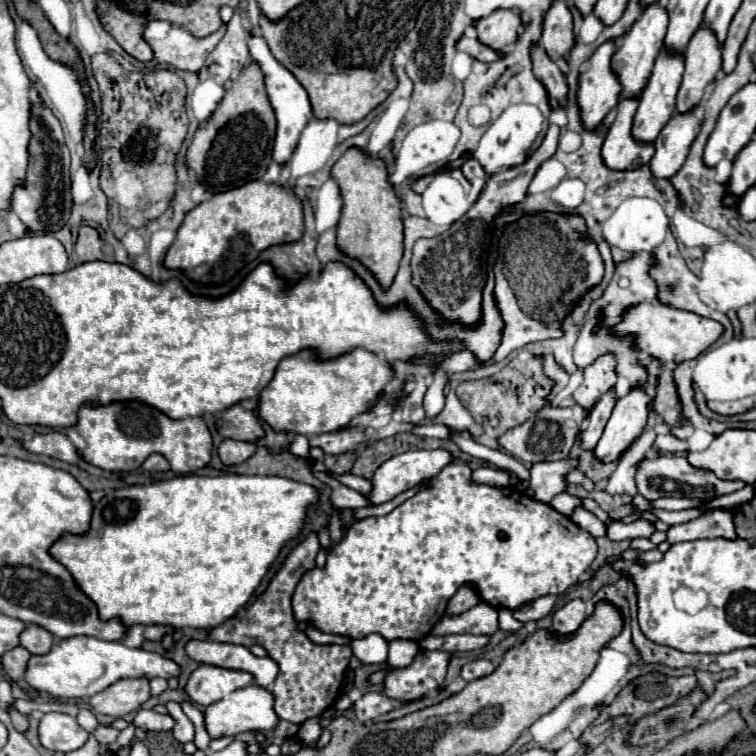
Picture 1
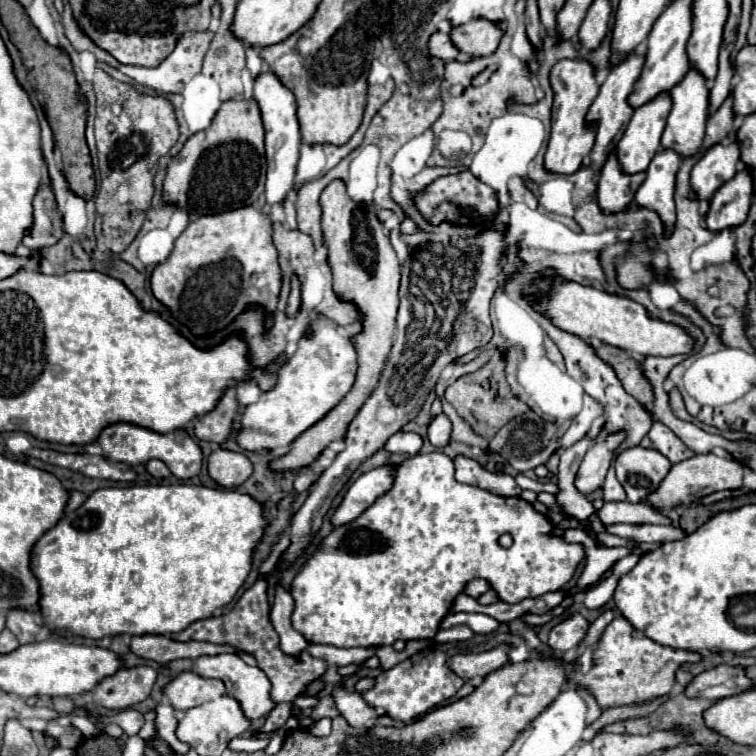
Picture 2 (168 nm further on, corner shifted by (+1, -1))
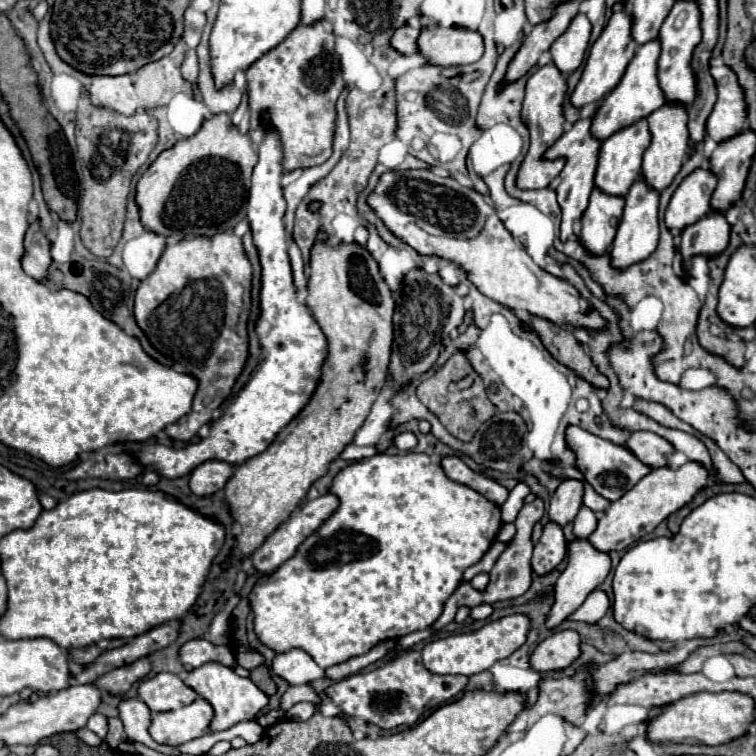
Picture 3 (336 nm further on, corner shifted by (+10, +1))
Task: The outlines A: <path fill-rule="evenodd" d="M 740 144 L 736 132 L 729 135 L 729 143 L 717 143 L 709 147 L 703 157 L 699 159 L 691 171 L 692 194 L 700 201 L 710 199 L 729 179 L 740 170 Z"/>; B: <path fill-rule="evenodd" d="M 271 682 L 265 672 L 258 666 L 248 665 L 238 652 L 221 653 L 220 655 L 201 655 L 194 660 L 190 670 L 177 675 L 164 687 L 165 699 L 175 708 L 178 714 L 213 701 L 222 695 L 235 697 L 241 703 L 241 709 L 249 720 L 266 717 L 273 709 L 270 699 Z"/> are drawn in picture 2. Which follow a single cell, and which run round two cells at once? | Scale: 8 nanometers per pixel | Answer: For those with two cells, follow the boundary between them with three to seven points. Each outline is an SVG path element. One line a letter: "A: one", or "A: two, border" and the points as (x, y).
A: one
B: two, border (191, 669), (202, 676), (219, 679), (224, 684), (226, 693)

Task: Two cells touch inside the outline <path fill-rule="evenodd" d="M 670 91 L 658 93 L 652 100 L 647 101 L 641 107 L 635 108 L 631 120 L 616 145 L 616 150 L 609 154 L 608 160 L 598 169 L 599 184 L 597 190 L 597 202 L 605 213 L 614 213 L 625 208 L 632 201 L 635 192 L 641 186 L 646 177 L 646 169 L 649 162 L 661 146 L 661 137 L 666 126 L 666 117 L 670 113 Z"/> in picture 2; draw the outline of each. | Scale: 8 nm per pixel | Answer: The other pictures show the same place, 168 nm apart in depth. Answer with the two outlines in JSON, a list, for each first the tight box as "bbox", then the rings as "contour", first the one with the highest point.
[{"bbox":[616,91,670,174],"contour":[[[670,91],[658,93],[652,100],[647,101],[641,107],[635,108],[631,120],[616,145],[616,153],[621,164],[622,172],[633,174],[640,171],[646,172],[649,162],[661,146],[661,137],[666,126],[666,117],[670,113]]]},{"bbox":[597,150,646,213],"contour":[[[616,150],[609,154],[608,160],[598,172],[597,202],[605,213],[625,208],[634,199],[635,192],[646,177],[643,171],[633,174],[622,172]]]}]

